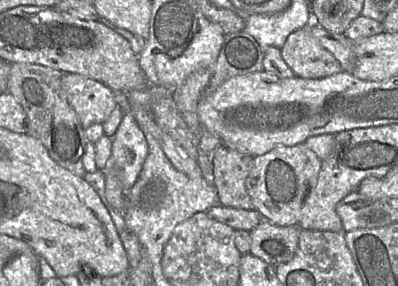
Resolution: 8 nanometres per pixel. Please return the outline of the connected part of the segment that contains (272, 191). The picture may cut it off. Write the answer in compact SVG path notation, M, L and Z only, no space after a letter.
M305 144L280 145L263 155L254 156L246 188L254 209L262 215L262 221L278 226L298 225L303 203L317 184L321 164L321 159Z

